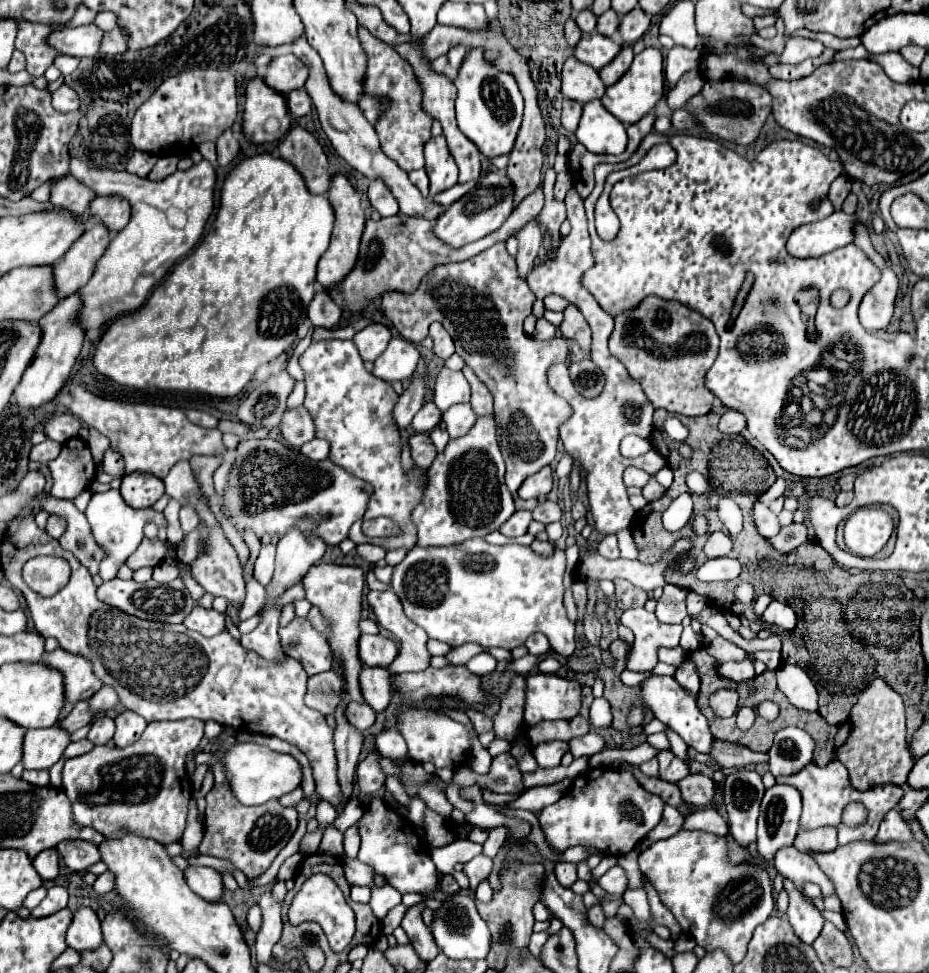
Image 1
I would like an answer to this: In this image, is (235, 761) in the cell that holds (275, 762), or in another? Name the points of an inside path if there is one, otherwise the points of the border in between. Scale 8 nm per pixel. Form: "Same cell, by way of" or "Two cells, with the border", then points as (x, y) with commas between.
Same cell, by way of (255, 758)

